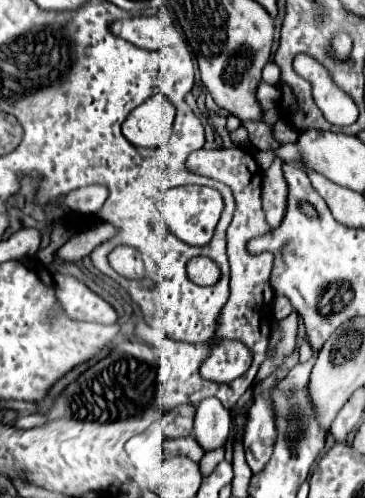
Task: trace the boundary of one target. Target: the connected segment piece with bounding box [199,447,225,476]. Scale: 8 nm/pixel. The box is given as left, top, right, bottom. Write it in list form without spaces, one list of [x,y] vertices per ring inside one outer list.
[[[225,447],[208,451],[200,461],[200,471],[203,476],[208,476],[215,469],[217,464],[224,459]]]

